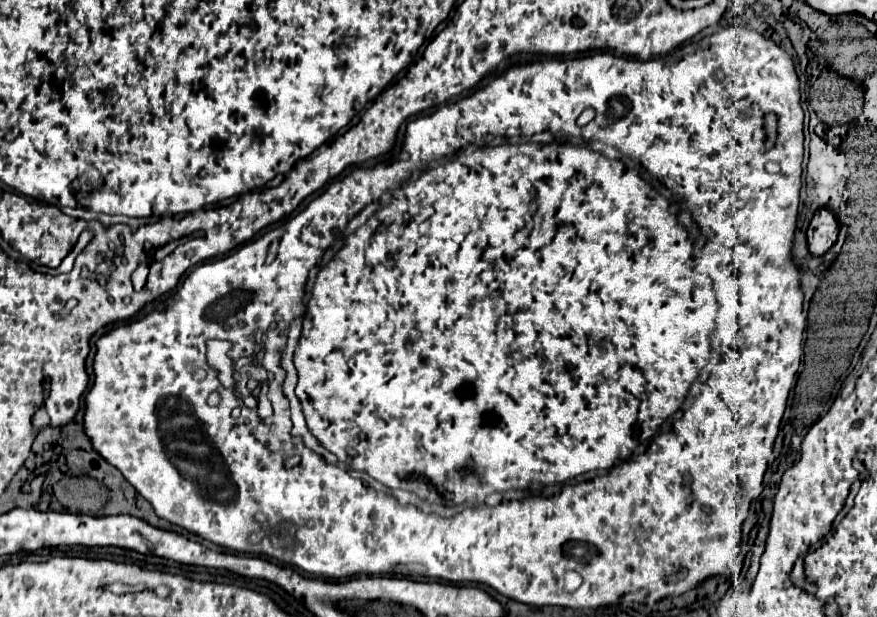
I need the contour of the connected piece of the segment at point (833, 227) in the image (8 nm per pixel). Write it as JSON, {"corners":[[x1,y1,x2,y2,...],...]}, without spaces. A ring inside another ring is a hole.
{"corners":[[821,207,813,219,811,225,807,229,807,241,809,241,809,249,813,255,823,255,837,239,839,233,839,223,833,215,833,211,829,207]]}

